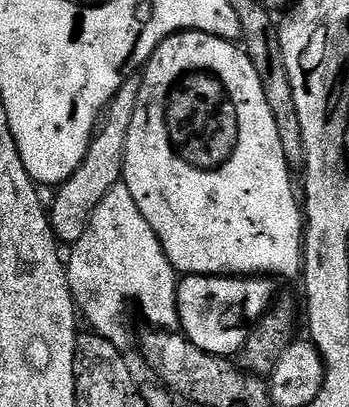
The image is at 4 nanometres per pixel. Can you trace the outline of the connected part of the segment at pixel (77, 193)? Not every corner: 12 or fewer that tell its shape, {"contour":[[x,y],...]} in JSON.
{"contour":[[141,78],[108,104],[82,167],[55,190],[52,229],[80,241],[124,176]]}

